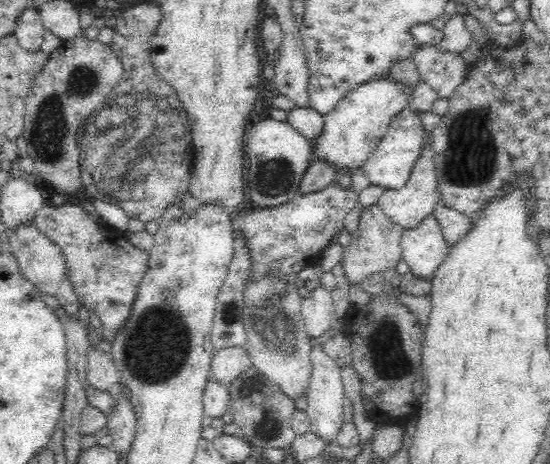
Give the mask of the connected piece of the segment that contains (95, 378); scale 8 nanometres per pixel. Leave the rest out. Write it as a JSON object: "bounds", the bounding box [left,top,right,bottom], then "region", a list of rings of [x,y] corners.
{"bounds":[87,349,120,392],"region":[[[91,349],[87,361],[87,382],[94,391],[113,392],[118,386],[120,372],[116,369],[109,352]]]}

